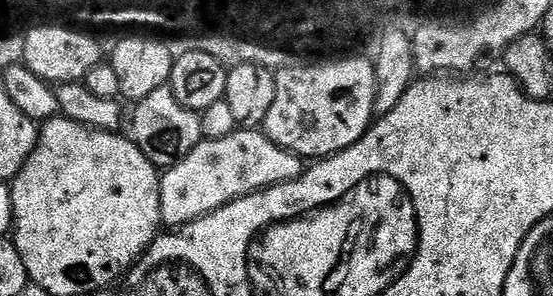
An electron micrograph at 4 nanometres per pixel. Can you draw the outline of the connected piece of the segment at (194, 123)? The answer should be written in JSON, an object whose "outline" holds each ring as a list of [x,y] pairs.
{"outline":[[[170,85],[155,88],[155,92],[143,96],[143,100],[136,102],[132,109],[133,131],[131,131],[131,137],[143,152],[143,156],[147,156],[147,160],[151,160],[151,164],[155,167],[168,168],[179,164],[179,160],[183,160],[183,156],[189,155],[203,140],[200,113],[179,104],[173,87]]]}

